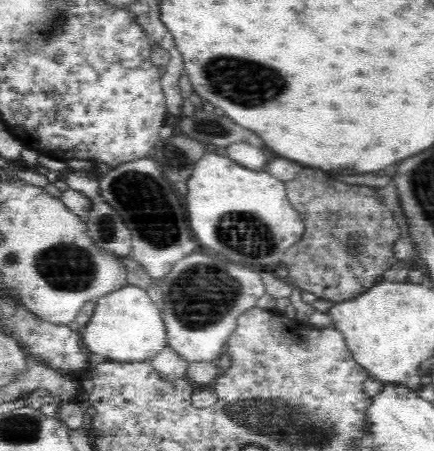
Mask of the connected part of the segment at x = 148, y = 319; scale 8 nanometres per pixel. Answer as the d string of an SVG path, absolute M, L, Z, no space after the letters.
M126 284L101 295L96 307L80 330L82 348L89 354L114 362L151 360L167 343L162 312L151 300L149 291L138 284Z

